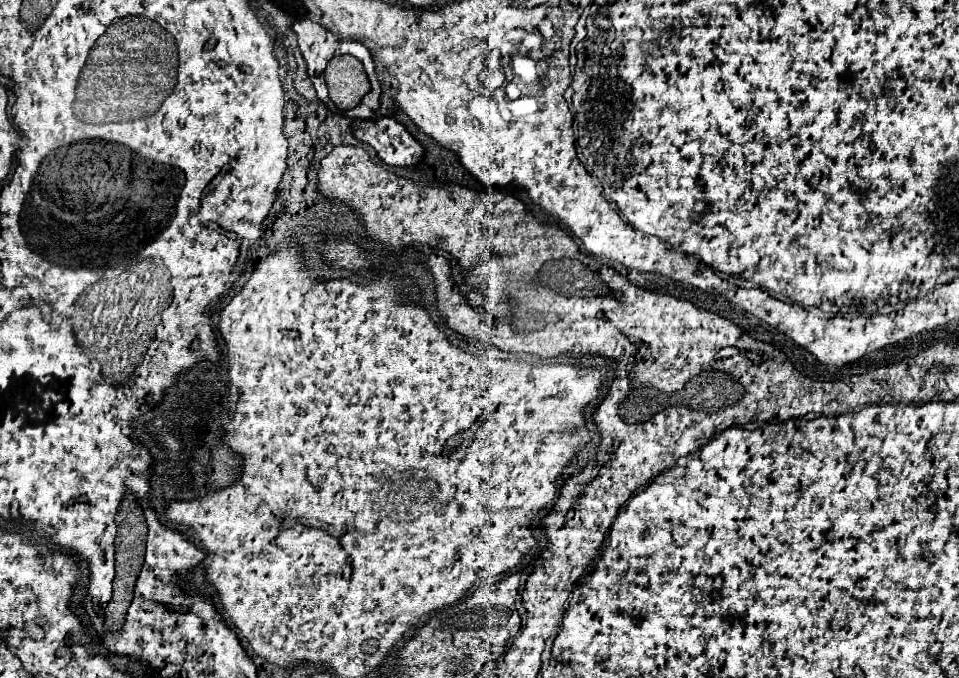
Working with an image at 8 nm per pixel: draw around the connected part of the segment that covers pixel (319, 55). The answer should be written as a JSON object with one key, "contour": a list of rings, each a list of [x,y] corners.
{"contour":[[[309,18],[295,20],[291,28],[299,38],[299,50],[305,58],[307,74],[309,74],[315,90],[317,90],[317,98],[331,108],[331,100],[327,96],[327,86],[325,86],[325,80],[321,74],[323,74],[327,62],[335,54],[341,54],[341,50],[339,50],[341,42],[339,42],[339,38],[327,40],[331,36],[331,32],[325,30],[321,24],[309,20]]]}

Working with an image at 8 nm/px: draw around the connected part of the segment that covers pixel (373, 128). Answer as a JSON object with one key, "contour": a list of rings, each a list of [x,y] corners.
{"contour":[[[393,118],[353,120],[353,136],[375,148],[379,158],[395,166],[417,164],[423,156],[423,146]]]}

